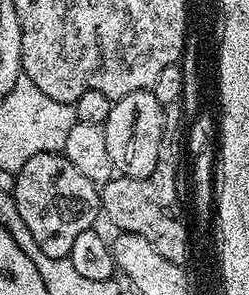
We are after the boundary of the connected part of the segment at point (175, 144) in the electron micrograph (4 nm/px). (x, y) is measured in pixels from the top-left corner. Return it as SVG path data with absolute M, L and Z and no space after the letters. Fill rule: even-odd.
M176 101L165 106L165 126L163 127L163 143L159 147L159 163L155 163L155 171L151 171L151 175L147 175L143 179L135 179L134 177L114 176L113 180L106 181L100 186L101 195L101 213L114 225L114 230L122 233L134 233L143 239L147 239L147 243L151 243L151 247L155 247L155 251L159 251L159 255L163 255L163 259L171 259L172 262L181 260L184 256L184 229L181 226L181 218L185 212L186 206L181 204L181 193L177 190L177 168L181 165L181 149L183 153L183 133L181 137L182 102Z

